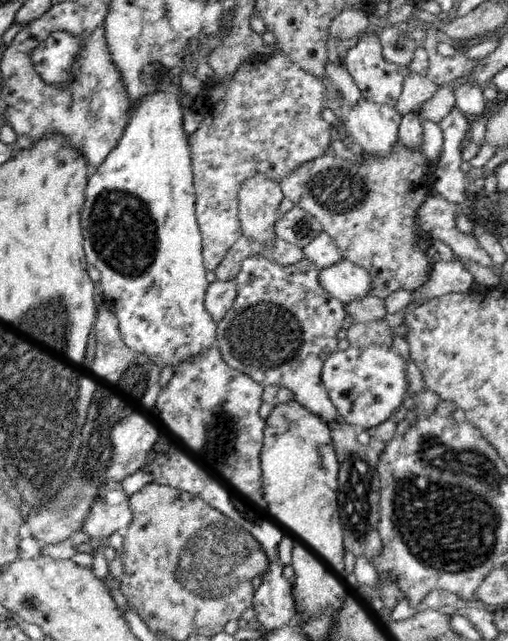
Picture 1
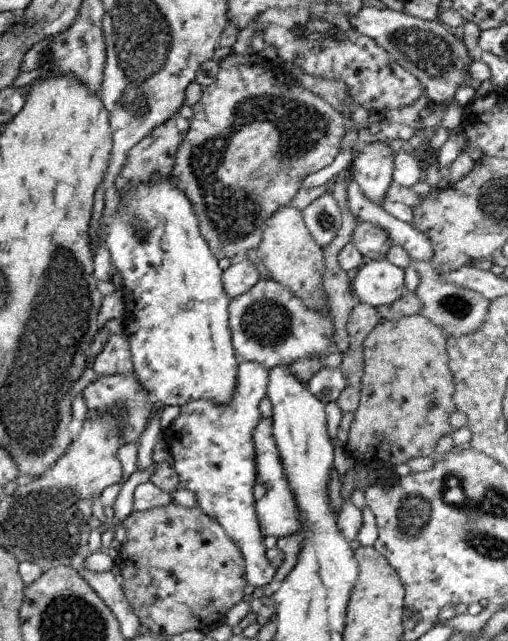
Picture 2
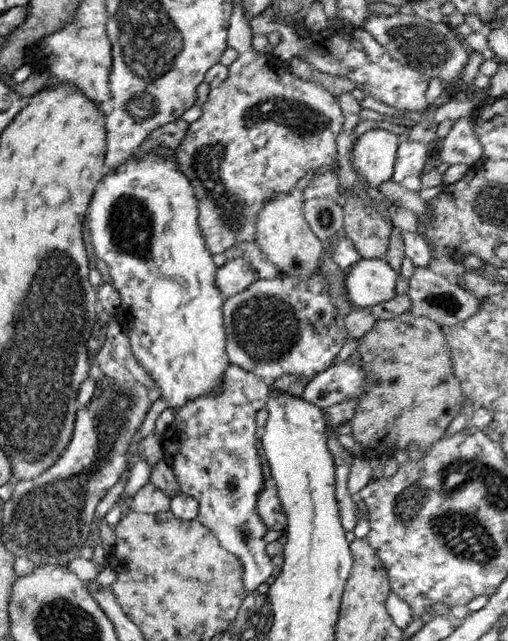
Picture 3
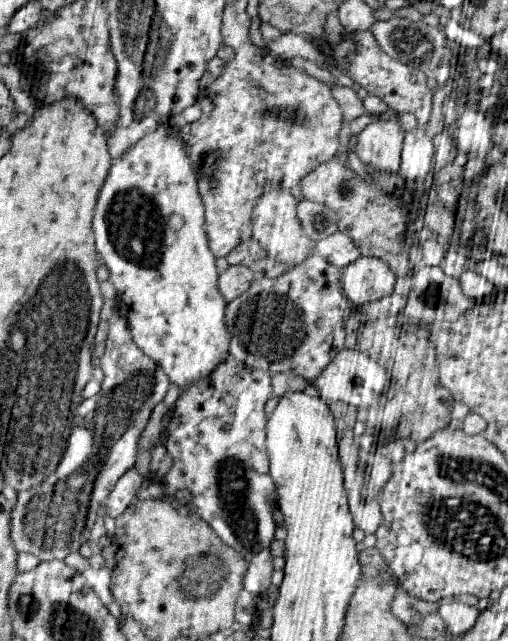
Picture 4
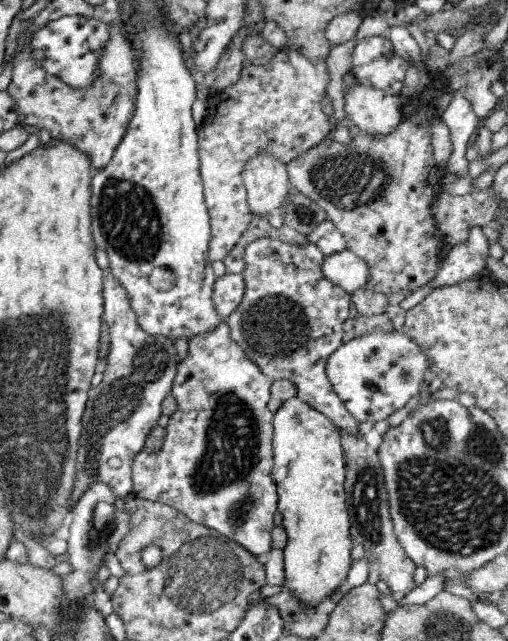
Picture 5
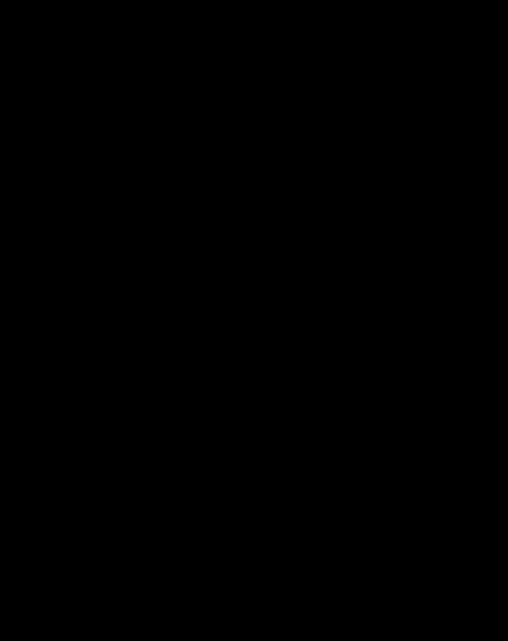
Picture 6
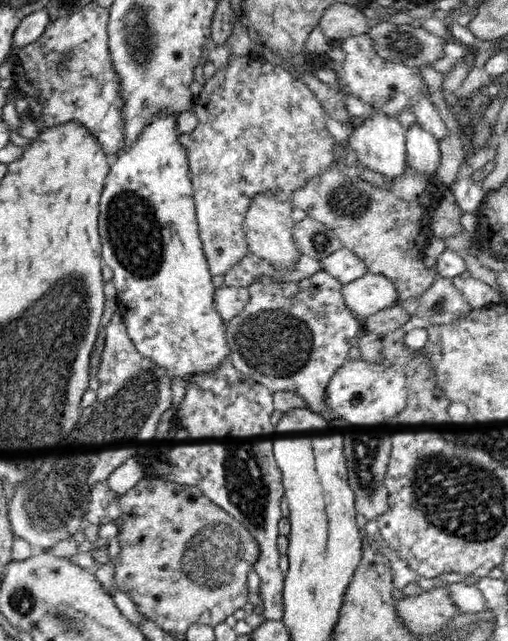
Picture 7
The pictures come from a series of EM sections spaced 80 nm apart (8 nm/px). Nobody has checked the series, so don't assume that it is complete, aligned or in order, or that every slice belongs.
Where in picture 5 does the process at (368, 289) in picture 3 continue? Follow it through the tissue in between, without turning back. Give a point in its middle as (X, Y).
(344, 269)

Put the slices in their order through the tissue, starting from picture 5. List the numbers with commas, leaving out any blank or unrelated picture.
5, 1, 7, 4, 3, 2

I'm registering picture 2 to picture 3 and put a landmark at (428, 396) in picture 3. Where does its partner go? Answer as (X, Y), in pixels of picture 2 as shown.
(420, 401)

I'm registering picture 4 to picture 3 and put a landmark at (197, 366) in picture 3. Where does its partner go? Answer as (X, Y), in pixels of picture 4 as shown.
(200, 363)

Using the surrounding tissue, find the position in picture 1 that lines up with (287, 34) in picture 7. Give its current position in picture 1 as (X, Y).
(300, 33)

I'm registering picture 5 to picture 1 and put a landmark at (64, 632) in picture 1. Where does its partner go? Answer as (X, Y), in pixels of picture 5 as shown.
(58, 639)

